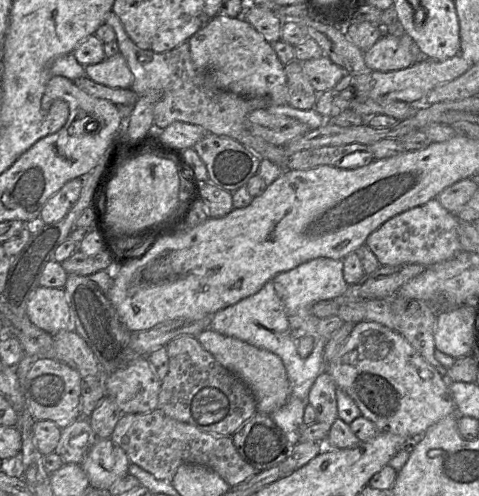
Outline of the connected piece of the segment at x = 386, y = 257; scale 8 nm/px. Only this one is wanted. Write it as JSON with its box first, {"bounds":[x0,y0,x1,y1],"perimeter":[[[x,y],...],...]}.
{"bounds":[366,199,463,267],"perimeter":[[[437,199],[393,216],[366,239],[367,246],[381,265],[421,264],[425,267],[446,261],[463,251],[458,238],[458,217],[447,211]]]}

